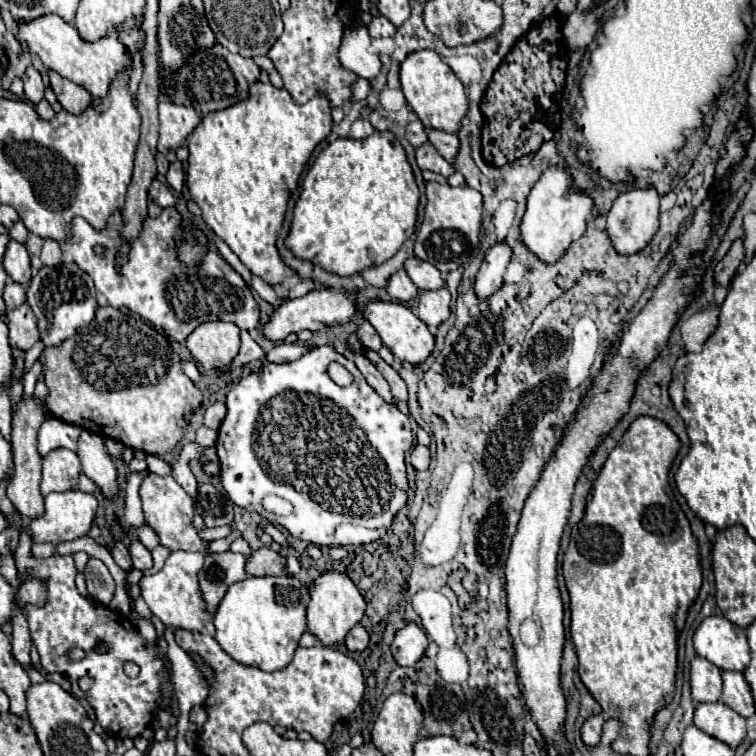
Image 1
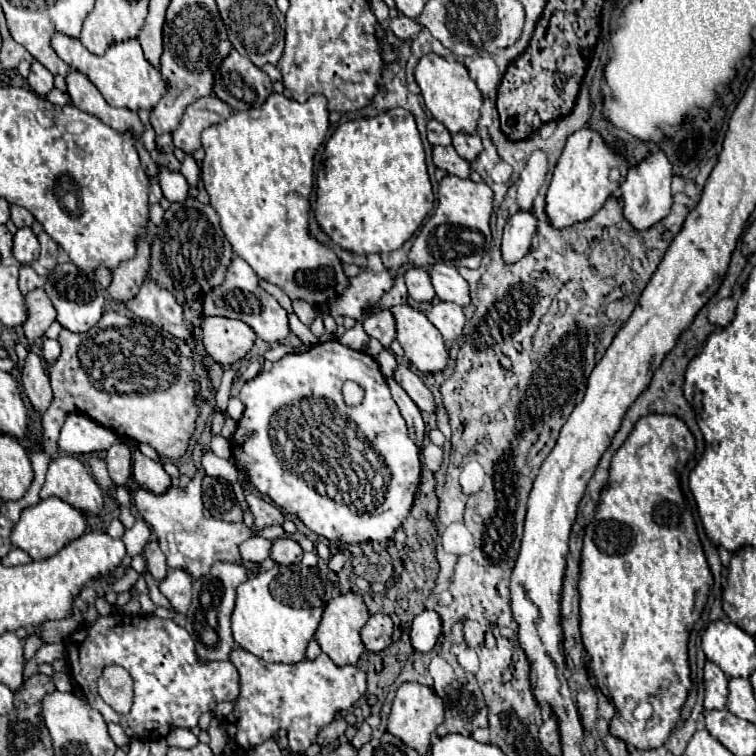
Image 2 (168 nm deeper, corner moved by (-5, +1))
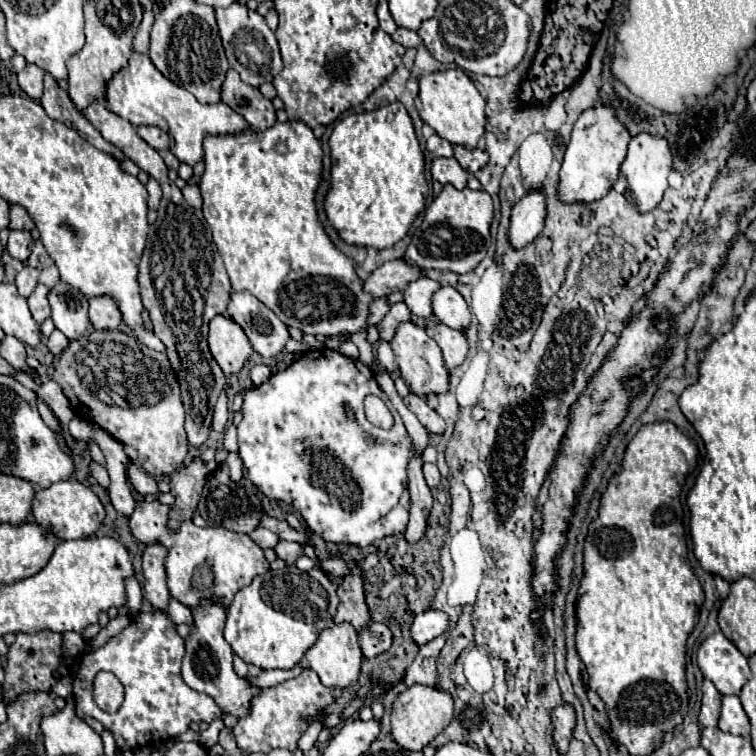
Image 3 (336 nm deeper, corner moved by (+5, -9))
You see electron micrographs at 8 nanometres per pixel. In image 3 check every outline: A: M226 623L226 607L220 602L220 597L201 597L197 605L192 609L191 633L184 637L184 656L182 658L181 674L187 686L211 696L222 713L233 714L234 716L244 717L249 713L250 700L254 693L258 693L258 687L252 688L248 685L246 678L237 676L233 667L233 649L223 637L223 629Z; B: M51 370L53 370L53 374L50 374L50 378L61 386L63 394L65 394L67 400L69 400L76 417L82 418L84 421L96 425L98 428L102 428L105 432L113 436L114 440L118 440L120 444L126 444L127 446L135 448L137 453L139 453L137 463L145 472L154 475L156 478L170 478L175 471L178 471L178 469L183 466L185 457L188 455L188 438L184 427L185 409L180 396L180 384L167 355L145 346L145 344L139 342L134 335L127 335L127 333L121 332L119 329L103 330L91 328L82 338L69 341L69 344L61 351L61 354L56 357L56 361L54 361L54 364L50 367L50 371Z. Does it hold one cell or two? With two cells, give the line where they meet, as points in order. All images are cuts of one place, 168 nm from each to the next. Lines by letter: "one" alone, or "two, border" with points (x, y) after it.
A: one
B: one

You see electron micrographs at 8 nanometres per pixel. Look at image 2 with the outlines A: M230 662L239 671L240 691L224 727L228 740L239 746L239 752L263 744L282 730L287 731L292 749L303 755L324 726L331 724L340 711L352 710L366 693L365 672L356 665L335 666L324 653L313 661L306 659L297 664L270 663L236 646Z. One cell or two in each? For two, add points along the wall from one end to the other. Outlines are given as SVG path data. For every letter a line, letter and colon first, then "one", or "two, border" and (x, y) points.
A: one

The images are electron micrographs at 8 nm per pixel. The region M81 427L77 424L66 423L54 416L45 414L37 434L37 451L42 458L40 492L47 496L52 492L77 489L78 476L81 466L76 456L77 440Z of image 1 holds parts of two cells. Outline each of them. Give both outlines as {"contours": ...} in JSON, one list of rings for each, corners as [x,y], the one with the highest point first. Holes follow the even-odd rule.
{"contours":[[[[45,414],[37,434],[37,451],[44,458],[49,451],[64,447],[77,451],[77,440],[81,427],[77,424],[66,423],[54,416]]],[[[57,447],[42,458],[40,492],[47,496],[52,492],[77,489],[80,473],[81,466],[76,452]]]]}

